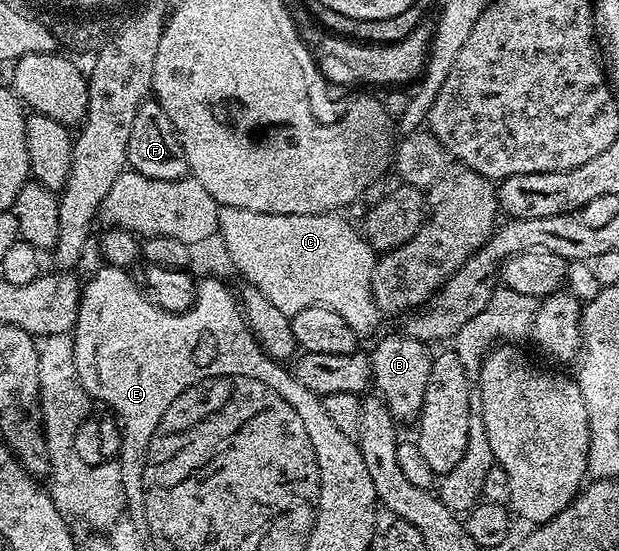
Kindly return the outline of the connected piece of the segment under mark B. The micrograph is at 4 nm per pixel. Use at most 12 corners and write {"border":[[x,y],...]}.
{"border":[[403,332],[370,350],[393,418],[415,419],[433,355]]}

